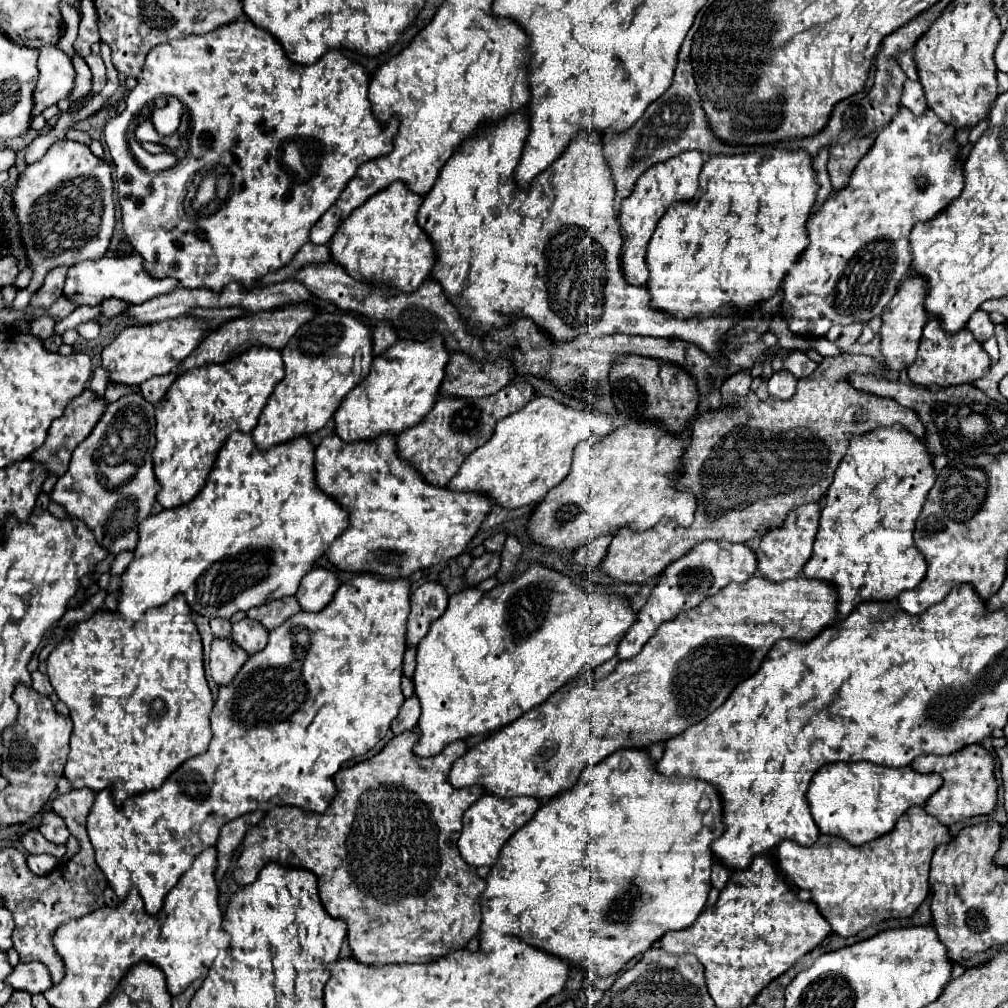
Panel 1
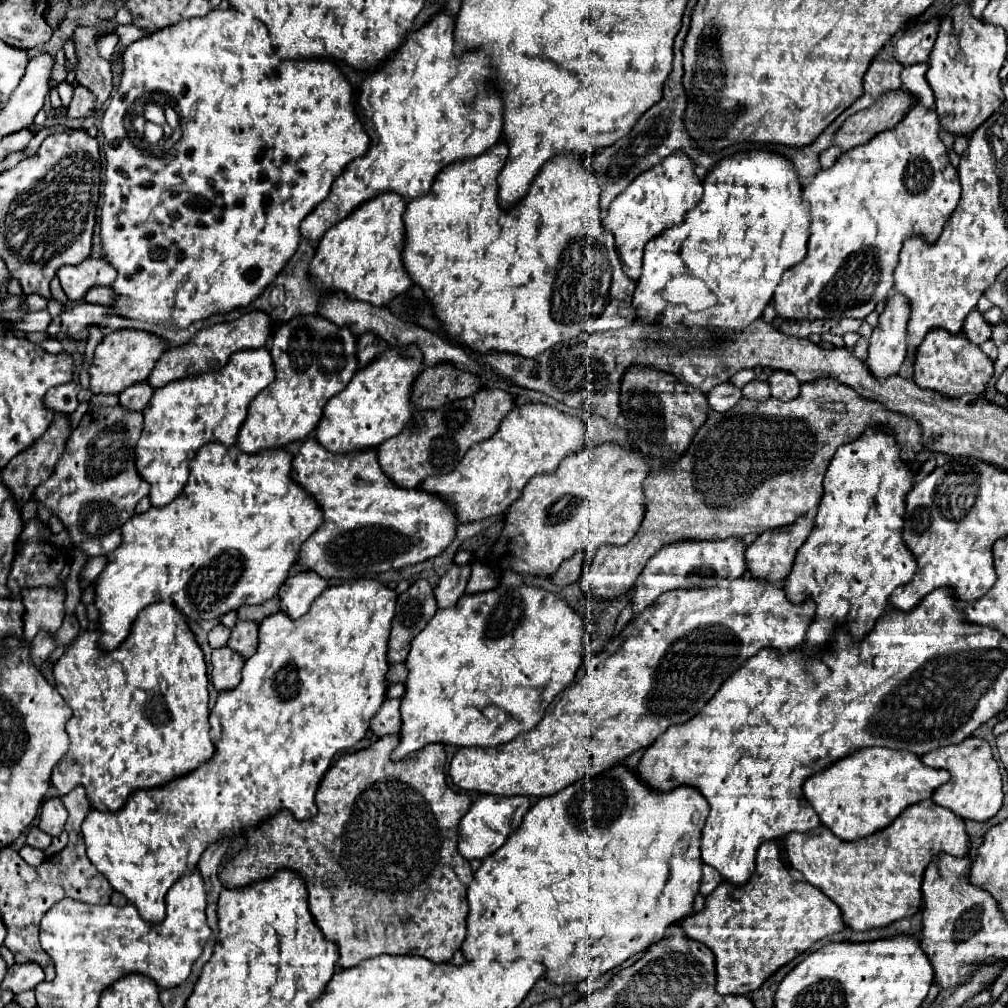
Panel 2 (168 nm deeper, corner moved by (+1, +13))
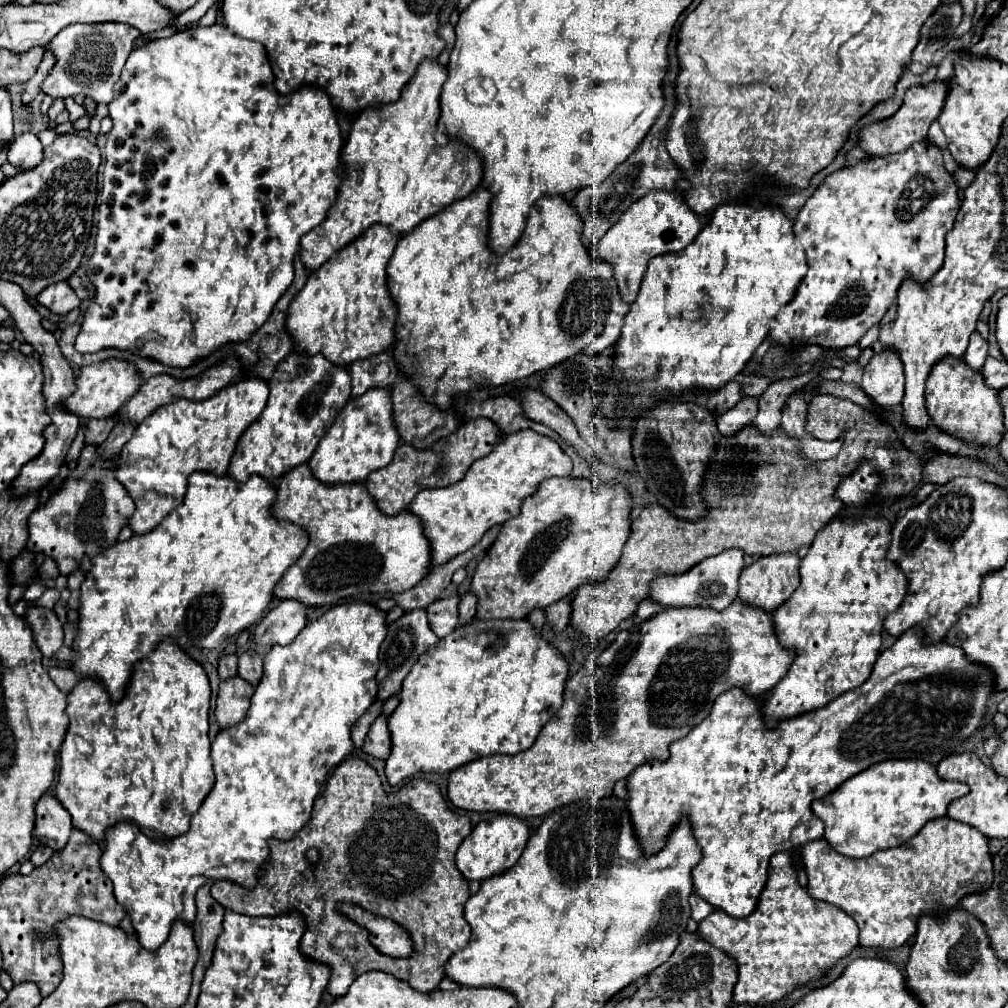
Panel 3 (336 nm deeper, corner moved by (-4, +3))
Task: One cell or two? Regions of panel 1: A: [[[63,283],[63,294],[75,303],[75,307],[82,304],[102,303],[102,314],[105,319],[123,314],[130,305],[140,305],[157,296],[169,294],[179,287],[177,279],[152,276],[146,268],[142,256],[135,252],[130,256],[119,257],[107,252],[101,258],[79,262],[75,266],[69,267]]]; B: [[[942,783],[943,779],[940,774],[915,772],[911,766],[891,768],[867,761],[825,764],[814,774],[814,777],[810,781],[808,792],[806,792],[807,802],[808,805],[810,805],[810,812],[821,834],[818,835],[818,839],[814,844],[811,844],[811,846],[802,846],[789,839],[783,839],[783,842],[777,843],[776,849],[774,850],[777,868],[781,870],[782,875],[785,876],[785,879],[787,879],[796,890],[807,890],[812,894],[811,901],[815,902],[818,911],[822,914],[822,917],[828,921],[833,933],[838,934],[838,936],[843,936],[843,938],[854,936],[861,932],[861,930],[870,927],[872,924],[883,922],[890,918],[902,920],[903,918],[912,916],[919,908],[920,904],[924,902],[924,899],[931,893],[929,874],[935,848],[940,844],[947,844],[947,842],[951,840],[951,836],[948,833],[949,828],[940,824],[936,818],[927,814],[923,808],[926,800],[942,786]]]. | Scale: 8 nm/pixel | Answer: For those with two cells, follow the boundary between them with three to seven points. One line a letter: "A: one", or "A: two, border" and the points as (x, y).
A: two, border (102, 303), (107, 297), (119, 297), (125, 299), (130, 304)
B: two, border (922, 806), (912, 805), (892, 829), (860, 845), (850, 844), (838, 835), (821, 834)

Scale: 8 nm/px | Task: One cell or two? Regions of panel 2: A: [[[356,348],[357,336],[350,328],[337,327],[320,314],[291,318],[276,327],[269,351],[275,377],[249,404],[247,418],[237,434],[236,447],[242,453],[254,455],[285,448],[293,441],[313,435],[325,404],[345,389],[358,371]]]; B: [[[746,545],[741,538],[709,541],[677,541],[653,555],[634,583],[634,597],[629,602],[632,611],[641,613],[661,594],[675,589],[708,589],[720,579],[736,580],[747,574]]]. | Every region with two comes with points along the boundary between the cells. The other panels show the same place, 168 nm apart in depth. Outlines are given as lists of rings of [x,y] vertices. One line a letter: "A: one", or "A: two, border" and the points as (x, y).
A: one
B: one

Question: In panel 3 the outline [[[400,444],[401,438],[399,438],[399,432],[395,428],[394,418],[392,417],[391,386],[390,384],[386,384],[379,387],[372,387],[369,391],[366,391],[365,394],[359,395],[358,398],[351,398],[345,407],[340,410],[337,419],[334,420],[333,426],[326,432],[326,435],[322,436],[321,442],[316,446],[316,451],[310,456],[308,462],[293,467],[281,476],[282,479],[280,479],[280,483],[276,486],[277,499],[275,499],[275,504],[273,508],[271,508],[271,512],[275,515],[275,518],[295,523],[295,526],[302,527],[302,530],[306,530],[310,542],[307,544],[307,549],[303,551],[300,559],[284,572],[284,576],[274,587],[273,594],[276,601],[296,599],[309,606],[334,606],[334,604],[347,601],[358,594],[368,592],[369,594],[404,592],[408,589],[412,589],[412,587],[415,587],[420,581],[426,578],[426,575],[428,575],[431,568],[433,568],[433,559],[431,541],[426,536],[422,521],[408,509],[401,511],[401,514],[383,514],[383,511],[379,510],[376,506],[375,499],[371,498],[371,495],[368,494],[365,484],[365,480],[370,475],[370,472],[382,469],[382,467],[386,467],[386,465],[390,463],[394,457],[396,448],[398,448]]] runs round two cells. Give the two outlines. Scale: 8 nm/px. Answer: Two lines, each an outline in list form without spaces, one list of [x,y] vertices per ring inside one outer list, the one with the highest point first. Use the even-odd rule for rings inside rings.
[[[391,386],[372,387],[358,398],[351,398],[340,410],[333,426],[322,436],[308,465],[319,482],[365,482],[370,472],[386,467],[401,444],[399,432],[392,417]]]
[[[308,462],[290,469],[281,476],[276,486],[277,499],[271,512],[283,521],[295,523],[306,530],[310,539],[307,549],[274,587],[276,601],[296,599],[309,606],[334,606],[341,601],[363,593],[400,593],[412,589],[426,578],[433,568],[431,541],[427,538],[422,521],[410,510],[401,514],[385,515],[367,492],[365,482],[330,484],[319,482]]]

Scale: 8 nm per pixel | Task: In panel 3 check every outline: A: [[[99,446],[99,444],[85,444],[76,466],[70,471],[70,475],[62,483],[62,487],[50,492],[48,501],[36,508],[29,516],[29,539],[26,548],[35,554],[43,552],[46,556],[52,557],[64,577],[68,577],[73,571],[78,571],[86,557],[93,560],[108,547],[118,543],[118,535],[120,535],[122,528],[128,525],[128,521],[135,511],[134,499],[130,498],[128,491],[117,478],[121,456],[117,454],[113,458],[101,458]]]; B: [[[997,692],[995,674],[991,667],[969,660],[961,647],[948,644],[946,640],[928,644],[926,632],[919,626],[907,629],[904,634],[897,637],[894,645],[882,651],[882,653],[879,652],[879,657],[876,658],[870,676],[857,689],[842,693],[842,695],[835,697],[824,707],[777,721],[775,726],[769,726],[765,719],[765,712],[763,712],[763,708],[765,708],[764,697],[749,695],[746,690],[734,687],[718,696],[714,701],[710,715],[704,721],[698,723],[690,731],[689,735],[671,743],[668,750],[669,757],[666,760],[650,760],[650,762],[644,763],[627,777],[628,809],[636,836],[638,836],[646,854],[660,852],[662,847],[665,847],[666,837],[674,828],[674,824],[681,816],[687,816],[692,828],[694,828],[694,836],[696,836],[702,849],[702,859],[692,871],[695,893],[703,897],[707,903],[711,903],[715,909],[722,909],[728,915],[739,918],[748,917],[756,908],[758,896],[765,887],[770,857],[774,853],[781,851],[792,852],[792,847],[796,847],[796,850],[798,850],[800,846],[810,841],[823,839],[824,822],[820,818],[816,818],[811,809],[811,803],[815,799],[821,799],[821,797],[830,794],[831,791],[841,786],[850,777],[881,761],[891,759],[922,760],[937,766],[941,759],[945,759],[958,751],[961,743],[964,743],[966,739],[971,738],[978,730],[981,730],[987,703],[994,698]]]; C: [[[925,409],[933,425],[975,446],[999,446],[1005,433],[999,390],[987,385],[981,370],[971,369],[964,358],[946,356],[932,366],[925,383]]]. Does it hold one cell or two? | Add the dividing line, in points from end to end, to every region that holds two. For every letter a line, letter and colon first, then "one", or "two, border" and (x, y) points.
A: one
B: one
C: one

